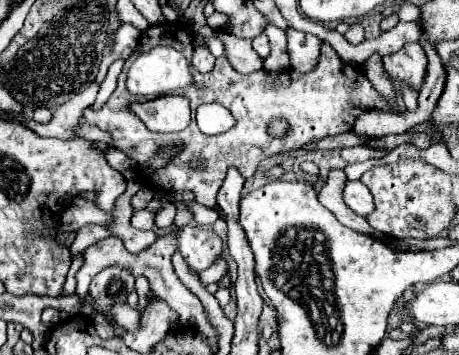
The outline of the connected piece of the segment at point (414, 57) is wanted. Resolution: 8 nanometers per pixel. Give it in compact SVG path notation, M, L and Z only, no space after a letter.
M420 43L404 45L400 53L384 55L382 63L390 77L396 77L398 81L406 81L412 87L420 89L424 73L426 73L426 53Z

